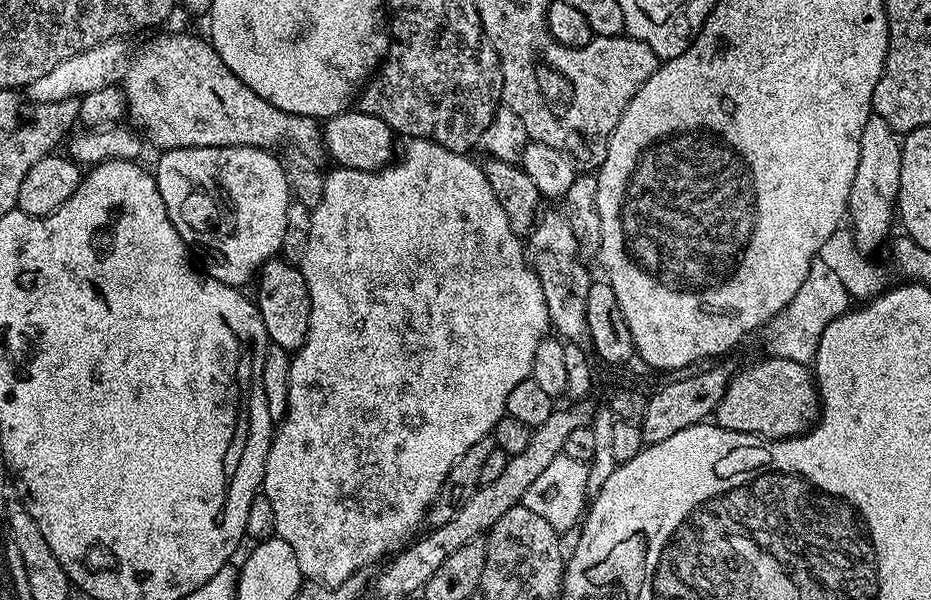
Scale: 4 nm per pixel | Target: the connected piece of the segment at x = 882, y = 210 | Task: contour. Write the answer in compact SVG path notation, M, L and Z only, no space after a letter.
M875 114L868 117L866 126L862 130L862 142L860 143L860 153L858 154L858 170L854 170L854 182L850 190L848 211L846 213L847 219L849 221L852 219L850 229L856 237L858 247L867 254L874 253L875 248L883 242L884 235L888 232L888 223L894 220L894 209L897 207L900 195L901 143L901 137L883 118L878 118Z

